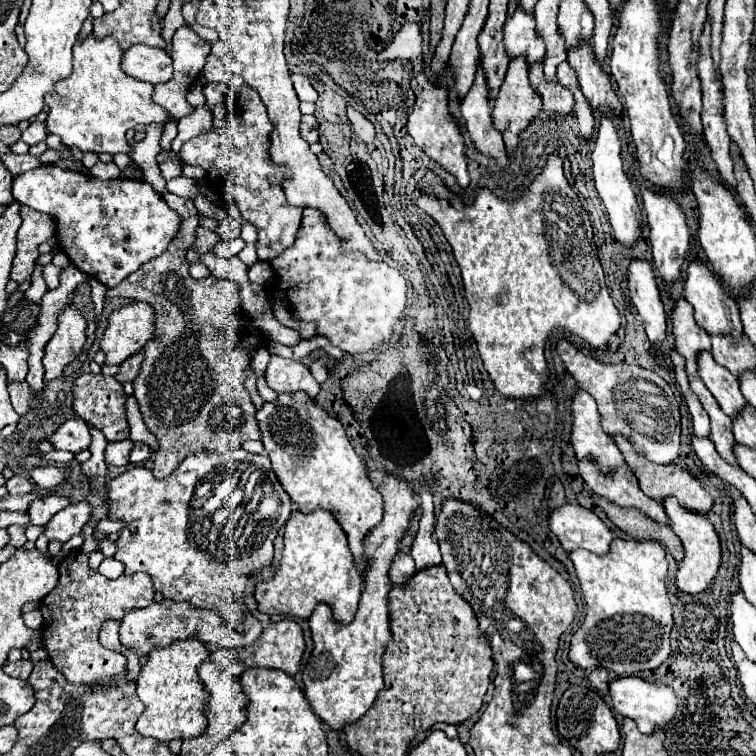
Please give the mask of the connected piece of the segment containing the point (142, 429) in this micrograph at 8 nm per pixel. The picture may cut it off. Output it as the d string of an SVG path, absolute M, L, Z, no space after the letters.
M131 396L131 398L127 398L127 400L129 400L129 402L127 402L127 420L129 420L129 426L131 426L131 440L133 440L133 442L143 442L143 444L147 444L153 452L157 452L157 450L159 450L159 442L157 442L157 438L147 430L145 422L143 422L139 410L137 410L139 406L137 406L135 396Z

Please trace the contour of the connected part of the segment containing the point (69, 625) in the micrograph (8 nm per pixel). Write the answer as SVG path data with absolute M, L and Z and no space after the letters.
M73 550L59 562L59 584L41 600L39 612L43 616L43 648L47 650L53 666L69 682L93 686L95 682L111 682L111 678L125 672L127 664L121 652L109 650L99 642L101 626L107 620L121 622L127 612L149 606L155 590L147 574L131 574L109 580L97 570L91 570L87 560L89 554L83 550Z

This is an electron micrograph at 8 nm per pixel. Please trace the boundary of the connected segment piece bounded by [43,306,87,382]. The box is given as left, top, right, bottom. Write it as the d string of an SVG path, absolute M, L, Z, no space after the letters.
M67 306L59 314L59 328L45 348L45 382L51 382L63 374L63 370L79 358L85 346L87 322L75 306Z

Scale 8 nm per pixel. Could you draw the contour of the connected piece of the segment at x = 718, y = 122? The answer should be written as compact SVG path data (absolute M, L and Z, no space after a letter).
M707 18L705 24L703 24L703 32L701 32L701 38L699 38L699 60L697 60L697 74L699 74L699 80L701 80L701 92L703 92L703 112L701 112L701 120L703 120L703 134L705 134L705 140L709 142L711 146L711 156L717 164L717 170L721 174L721 180L729 186L735 188L735 176L733 176L733 160L729 156L729 146L731 146L731 138L727 134L727 124L725 124L725 118L723 118L723 108L725 108L725 102L723 102L723 86L719 82L719 76L717 76L717 70L713 66L713 58L711 58L711 20Z

